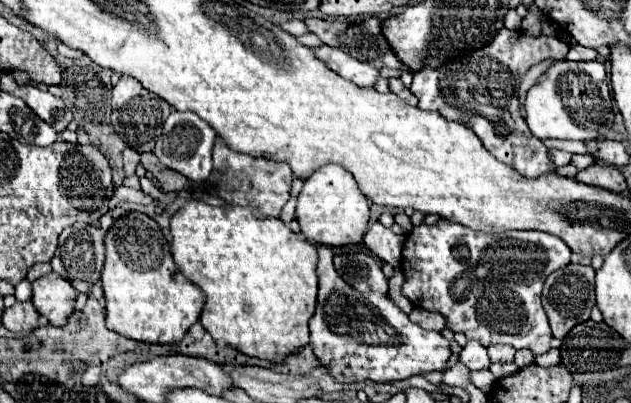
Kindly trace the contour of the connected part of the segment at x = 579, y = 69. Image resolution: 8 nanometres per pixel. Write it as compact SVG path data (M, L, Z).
M558 61L540 75L526 97L526 123L538 139L604 139L612 121L612 97L600 61Z

